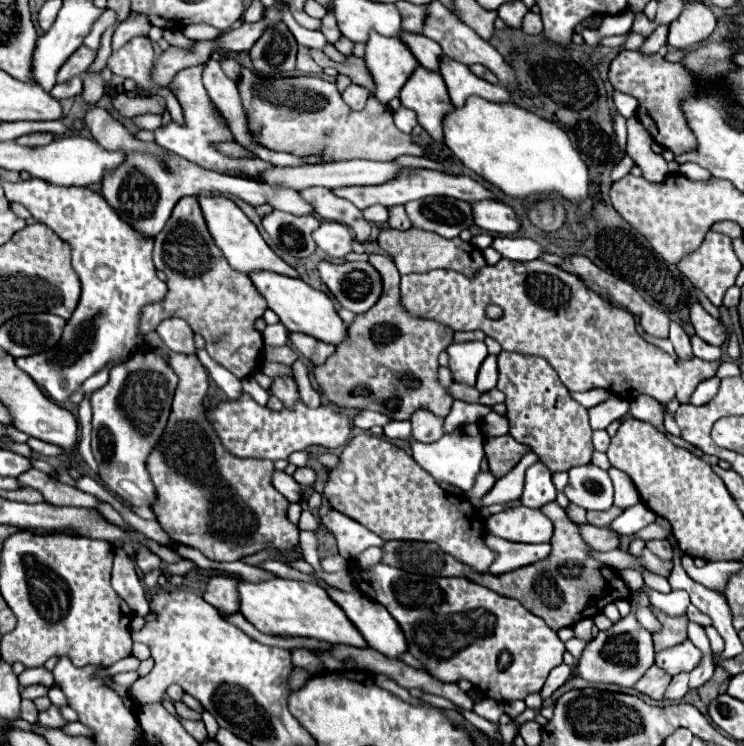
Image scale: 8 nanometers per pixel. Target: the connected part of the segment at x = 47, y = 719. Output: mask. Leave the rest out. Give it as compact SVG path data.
M48 708L48 710L44 710L44 712L38 712L38 722L44 724L44 726L50 726L50 728L54 728L54 726L60 728L60 726L66 724L66 722L62 720L58 708Z

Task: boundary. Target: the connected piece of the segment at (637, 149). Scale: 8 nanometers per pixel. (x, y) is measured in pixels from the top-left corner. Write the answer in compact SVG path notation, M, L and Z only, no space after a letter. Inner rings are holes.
M628 118L626 154L636 162L646 180L662 182L668 174L668 162L652 150L652 142L654 140L648 136L648 130L642 128L640 120Z

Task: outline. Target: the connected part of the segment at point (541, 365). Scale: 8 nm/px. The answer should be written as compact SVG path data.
M500 352L498 374L498 390L506 394L510 434L518 442L530 446L552 472L570 470L572 466L590 462L594 446L588 412L582 404L576 404L576 400L570 398L568 388L564 388L556 370L552 370L544 358Z

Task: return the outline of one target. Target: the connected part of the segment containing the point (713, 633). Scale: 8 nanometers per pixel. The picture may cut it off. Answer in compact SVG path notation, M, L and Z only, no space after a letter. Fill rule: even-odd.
M706 626L704 629L710 640L713 654L720 655L724 650L724 640L713 626Z

